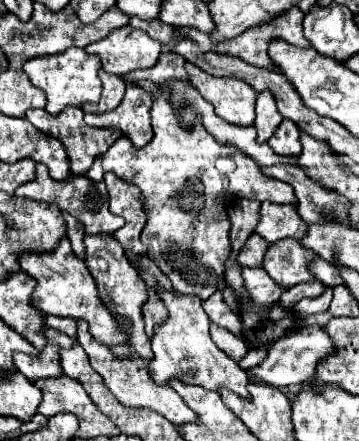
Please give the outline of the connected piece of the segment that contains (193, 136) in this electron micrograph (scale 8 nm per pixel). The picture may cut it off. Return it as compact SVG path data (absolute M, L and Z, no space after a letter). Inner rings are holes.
M168 51L160 55L154 67L124 75L126 83L152 81L156 85L150 107L154 137L146 147L138 149L122 135L106 153L96 157L88 169L88 177L92 181L102 181L104 173L112 171L122 181L140 189L146 211L146 227L140 239L146 245L146 255L166 271L174 291L182 295L200 295L206 301L224 285L224 263L230 255L230 221L226 215L226 203L232 197L230 191L234 191L234 199L268 199L270 203L292 205L296 205L298 199L288 183L260 175L260 167L250 157L244 157L244 153L222 147L224 155L216 157L216 139L200 121L184 125L184 119L178 117L178 107L170 99L172 91L168 85L170 79L188 79L184 63L184 57Z

